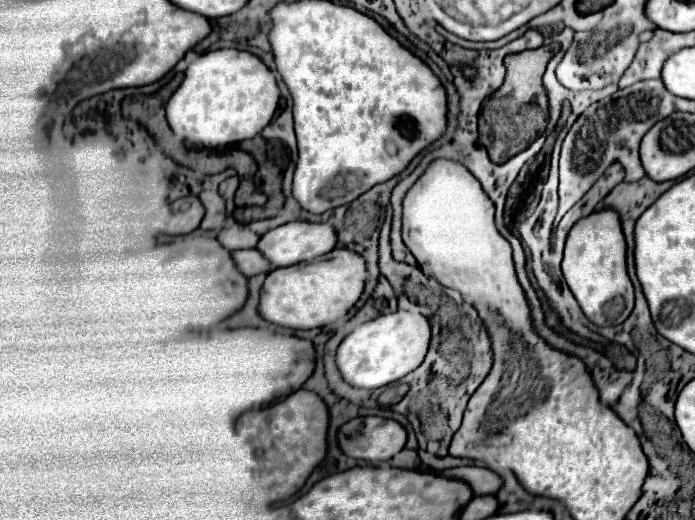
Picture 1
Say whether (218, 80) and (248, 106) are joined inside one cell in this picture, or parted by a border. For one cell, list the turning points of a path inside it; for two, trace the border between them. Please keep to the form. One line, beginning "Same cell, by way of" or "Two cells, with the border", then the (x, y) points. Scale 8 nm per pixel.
Same cell, by way of (233, 114), (246, 111)

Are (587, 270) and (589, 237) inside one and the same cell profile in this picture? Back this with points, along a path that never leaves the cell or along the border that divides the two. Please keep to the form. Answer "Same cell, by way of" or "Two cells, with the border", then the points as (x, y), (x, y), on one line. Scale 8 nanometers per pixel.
Same cell, by way of (590, 254)

